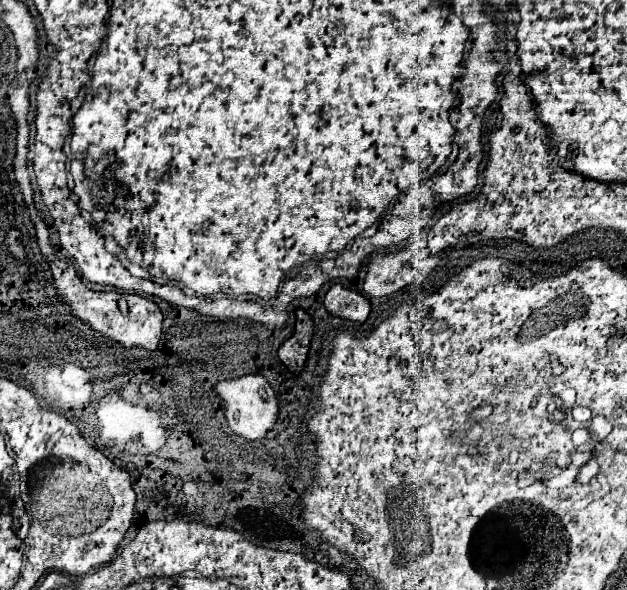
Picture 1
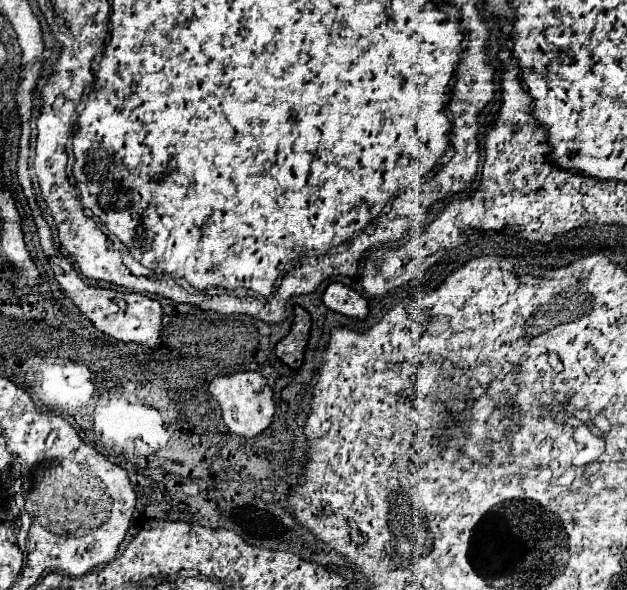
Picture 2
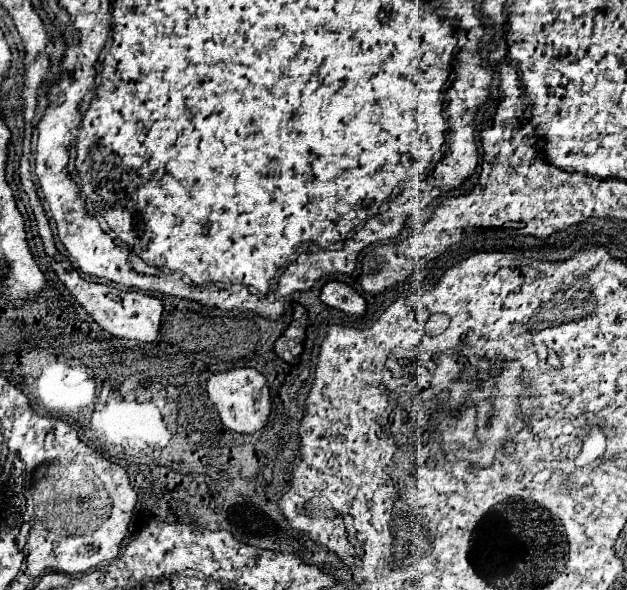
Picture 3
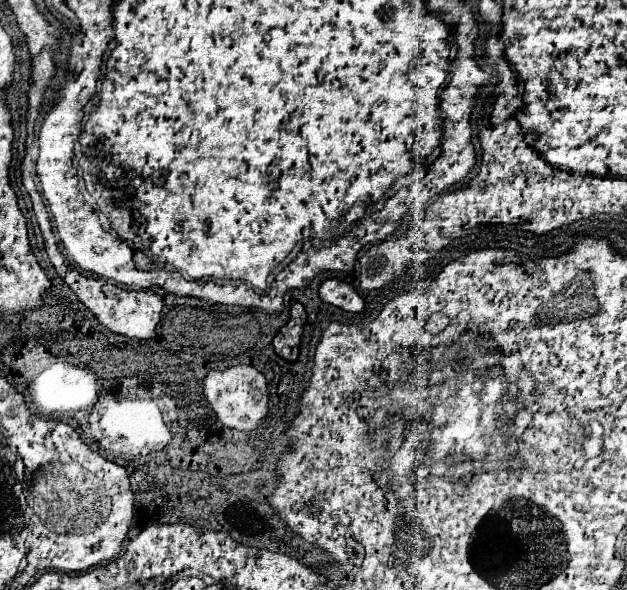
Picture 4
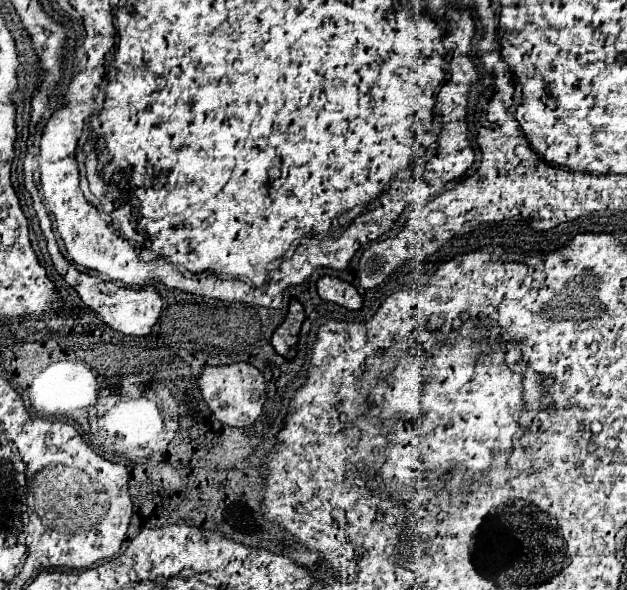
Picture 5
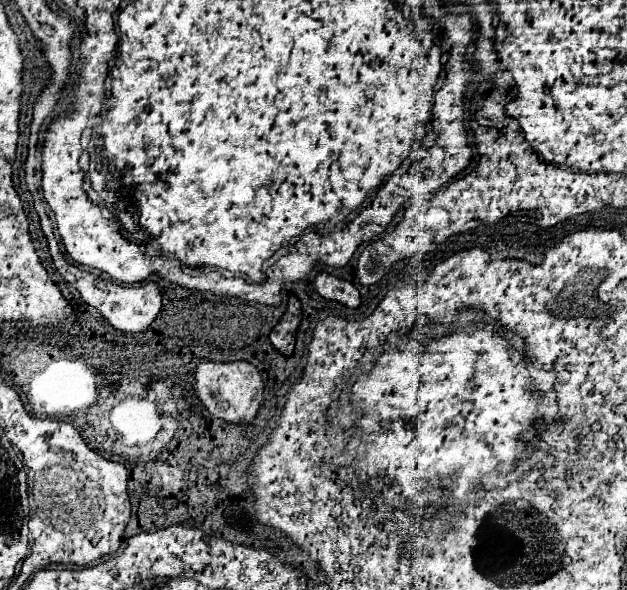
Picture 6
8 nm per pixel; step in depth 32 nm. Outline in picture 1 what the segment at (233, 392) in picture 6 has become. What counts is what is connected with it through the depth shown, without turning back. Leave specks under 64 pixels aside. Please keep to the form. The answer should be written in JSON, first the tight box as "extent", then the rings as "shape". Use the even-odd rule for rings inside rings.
{"extent":[214,374,278,440],"shape":[[[250,374],[242,378],[234,378],[228,382],[220,382],[214,386],[216,394],[224,400],[224,412],[228,426],[246,440],[260,440],[266,436],[266,432],[276,424],[278,420],[278,398],[276,392],[270,388],[268,380],[260,374]]]}

